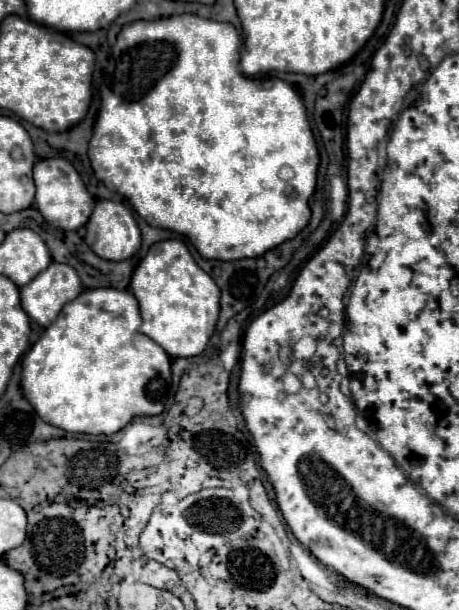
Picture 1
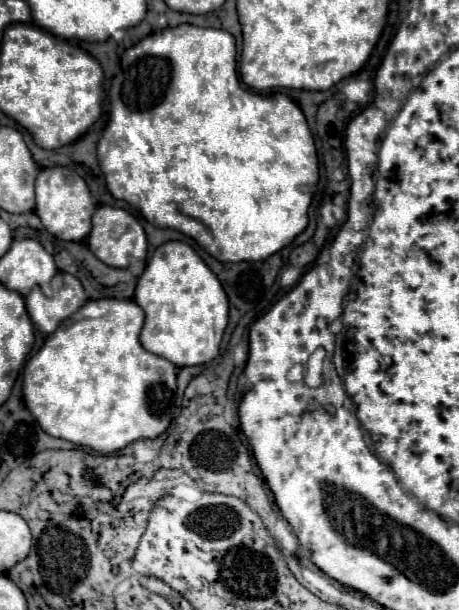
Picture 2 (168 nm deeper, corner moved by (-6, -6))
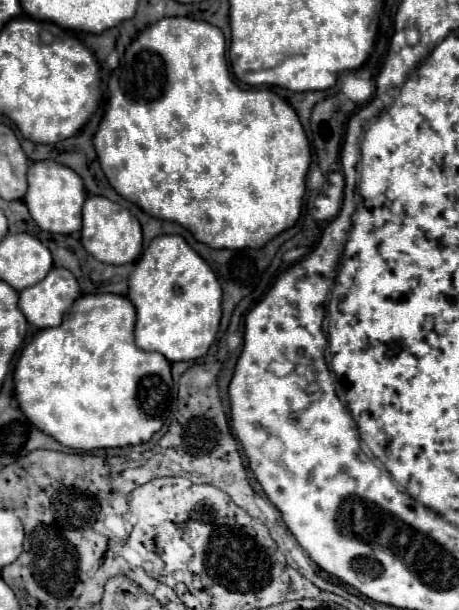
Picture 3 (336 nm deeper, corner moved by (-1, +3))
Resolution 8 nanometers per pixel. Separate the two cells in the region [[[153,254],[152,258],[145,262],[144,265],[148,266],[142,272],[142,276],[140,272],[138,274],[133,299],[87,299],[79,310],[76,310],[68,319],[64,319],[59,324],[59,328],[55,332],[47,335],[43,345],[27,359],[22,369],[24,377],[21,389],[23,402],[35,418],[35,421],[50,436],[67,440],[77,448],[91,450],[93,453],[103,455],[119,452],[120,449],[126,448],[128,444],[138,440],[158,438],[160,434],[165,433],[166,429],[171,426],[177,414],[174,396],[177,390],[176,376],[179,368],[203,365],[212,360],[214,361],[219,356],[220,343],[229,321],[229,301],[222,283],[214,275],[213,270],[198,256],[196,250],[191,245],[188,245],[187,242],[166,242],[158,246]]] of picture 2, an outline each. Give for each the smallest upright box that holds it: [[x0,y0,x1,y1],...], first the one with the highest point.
[[134,241,229,366],[21,299,179,455]]

